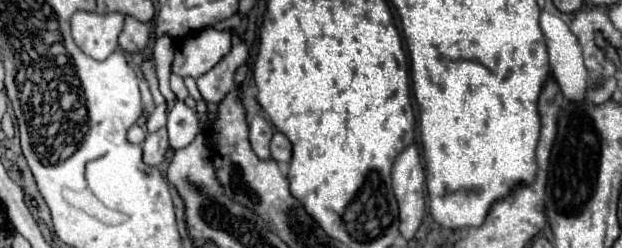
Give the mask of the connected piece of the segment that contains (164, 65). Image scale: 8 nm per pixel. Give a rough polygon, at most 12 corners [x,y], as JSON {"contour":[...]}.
{"contour":[[163,34],[153,48],[159,90],[167,112],[177,102],[169,88],[173,40]]}

